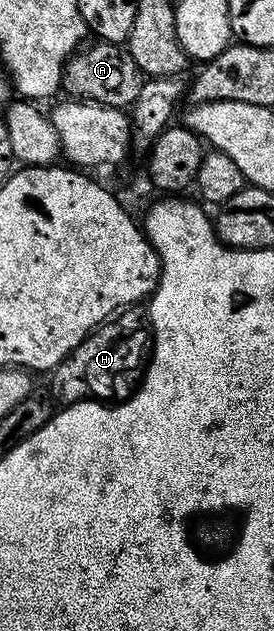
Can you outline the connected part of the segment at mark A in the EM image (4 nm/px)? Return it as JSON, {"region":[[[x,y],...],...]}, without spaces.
{"region":[[[109,41],[93,44],[79,48],[67,58],[63,67],[61,92],[70,99],[95,101],[117,109],[133,106],[144,80],[142,68],[138,66],[136,59],[132,59],[129,48],[121,44]]]}

